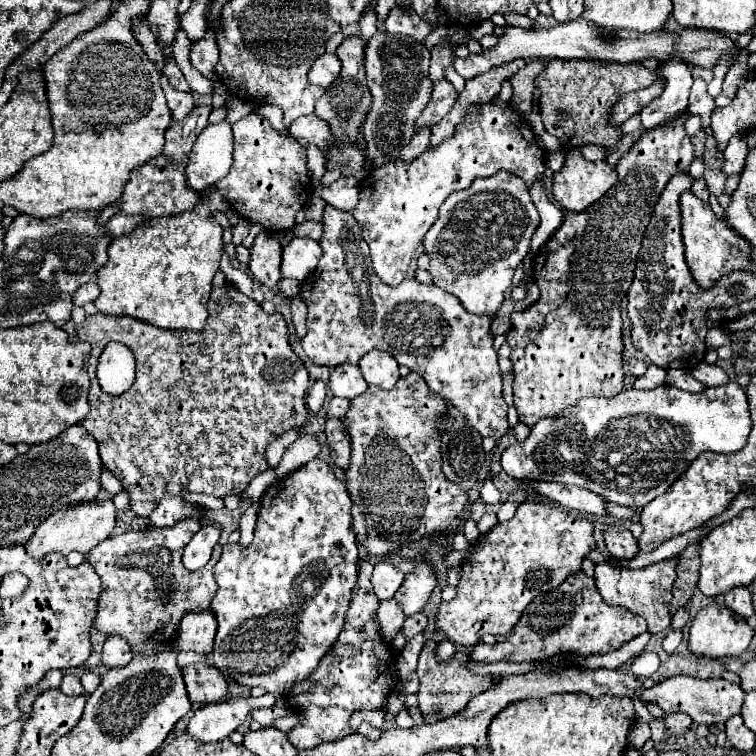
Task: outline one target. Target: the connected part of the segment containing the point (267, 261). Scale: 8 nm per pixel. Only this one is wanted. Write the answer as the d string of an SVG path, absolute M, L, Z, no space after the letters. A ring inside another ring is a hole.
M262 231L252 247L250 247L250 263L248 263L248 269L252 271L252 275L264 283L266 287L274 289L276 291L276 283L280 279L280 255L282 255L282 247L276 239L274 233L270 233L270 239L268 239L268 233Z

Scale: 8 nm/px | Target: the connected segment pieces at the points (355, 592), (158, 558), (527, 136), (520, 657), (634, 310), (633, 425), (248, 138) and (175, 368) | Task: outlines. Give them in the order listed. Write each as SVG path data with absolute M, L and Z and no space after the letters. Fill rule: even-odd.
M362 561L358 583L352 589L350 609L346 613L346 623L338 641L332 645L328 655L324 655L316 671L306 681L294 685L292 695L286 697L292 707L304 713L304 721L288 733L288 739L296 749L312 749L324 741L338 741L350 735L352 731L348 719L354 711L378 709L382 707L382 693L398 689L400 677L394 667L392 651L380 641L378 635L378 597L372 591L370 575L372 565L368 561Z
M184 519L168 529L150 527L146 531L128 531L108 537L90 551L90 563L102 579L94 627L104 635L120 635L126 639L134 657L152 657L158 653L158 647L168 645L188 611L210 609L218 589L212 569L222 555L222 545L214 547L208 565L200 571L188 571L182 563L182 555L198 529L198 519Z
M494 99L490 103L482 105L482 113L478 117L466 117L458 123L456 135L452 139L446 139L436 149L424 151L418 159L412 163L402 163L400 159L390 161L378 169L374 169L362 183L360 183L360 203L352 211L356 221L362 225L364 241L370 245L372 265L376 275L386 285L400 285L404 279L414 277L416 261L424 253L422 249L422 237L432 227L432 223L438 217L438 207L444 203L444 199L456 191L470 187L476 177L490 177L496 171L506 169L516 173L526 181L526 185L532 185L538 177L544 175L544 151L536 145L536 137L526 123L524 115L520 115L512 105L504 103L502 99Z
M576 571L568 575L568 579L544 593L538 595L522 613L518 625L514 627L512 635L496 645L478 643L468 657L472 661L510 661L510 663L524 663L534 659L548 659L556 653L576 653L582 657L594 655L594 653L608 653L618 647L622 647L626 641L638 637L646 631L644 619L640 615L632 615L632 611L624 611L624 607L612 607L604 603L600 597L594 579L584 575L582 571Z
M676 173L668 181L662 191L654 215L646 227L642 249L636 259L634 283L628 291L628 317L632 321L632 343L638 351L642 351L650 363L658 367L670 369L678 367L684 371L692 371L698 363L702 363L706 353L706 319L710 307L732 307L740 305L742 299L736 299L728 293L728 283L720 279L716 287L704 291L688 271L688 263L684 259L684 243L682 243L682 215L680 215L680 195L692 187L694 179L690 173Z
M728 381L720 387L708 387L700 393L686 393L670 385L650 391L626 389L610 399L584 397L560 415L538 421L526 441L518 441L502 453L502 469L520 481L556 481L564 485L578 485L602 495L606 501L638 509L662 495L702 451L740 451L746 445L750 427L752 419L748 399L736 381ZM634 473L640 473L640 483L632 483L630 477Z
M250 113L232 125L234 163L230 173L216 183L218 193L244 219L254 219L268 231L284 231L294 225L296 213L312 195L306 173L306 149L292 137L278 133L262 115Z
M224 285L218 287L210 293L210 301L208 301L208 319L206 319L206 327L204 331L164 331L160 327L152 327L150 323L140 323L138 319L128 319L128 315L104 315L104 313L96 313L86 317L86 321L82 325L76 327L78 329L78 337L88 341L92 345L92 353L90 353L90 361L88 361L88 377L90 377L90 393L88 393L88 401L90 401L90 413L84 417L84 421L80 423L88 433L94 435L98 447L100 447L100 459L102 463L122 481L124 489L130 493L130 509L138 515L138 517L148 517L152 513L152 509L158 505L158 501L164 495L182 495L184 491L192 491L192 493L208 493L208 495L216 495L216 497L224 497L224 495L242 495L244 489L248 487L248 483L260 475L260 471L268 469L268 461L266 461L266 447L276 441L282 433L290 431L290 429L298 429L306 417L306 391L310 385L310 377L308 371L304 367L304 363L300 361L300 357L294 353L290 341L288 341L288 323L280 313L274 315L266 315L260 305L256 301L252 301L250 297L246 297L244 293L240 293L234 285ZM108 343L124 343L126 347L132 349L134 357L136 357L136 381L130 387L130 391L126 391L124 395L106 395L94 375L98 357L102 353L102 349Z

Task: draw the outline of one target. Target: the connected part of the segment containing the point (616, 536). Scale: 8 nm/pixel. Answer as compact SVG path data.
M608 525L604 529L604 541L606 541L606 549L612 557L616 559L632 559L638 555L638 541L632 537L632 533L624 527L614 527Z

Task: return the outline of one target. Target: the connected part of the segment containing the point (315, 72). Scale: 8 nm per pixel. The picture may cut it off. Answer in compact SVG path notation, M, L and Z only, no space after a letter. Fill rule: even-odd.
M328 53L318 57L308 71L308 79L314 85L320 85L324 89L328 89L338 75L340 75L340 59L336 55L328 55Z

